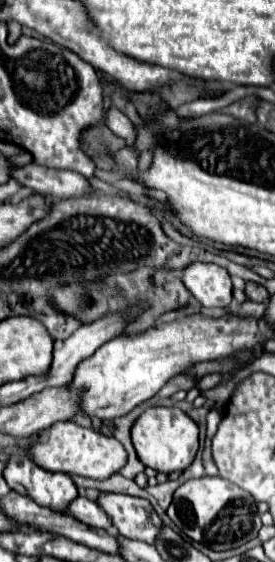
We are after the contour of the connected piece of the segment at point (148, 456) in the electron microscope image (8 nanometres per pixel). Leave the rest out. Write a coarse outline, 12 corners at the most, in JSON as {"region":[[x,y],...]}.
{"region":[[147,408],[131,428],[139,460],[183,472],[197,424],[177,408]]}

